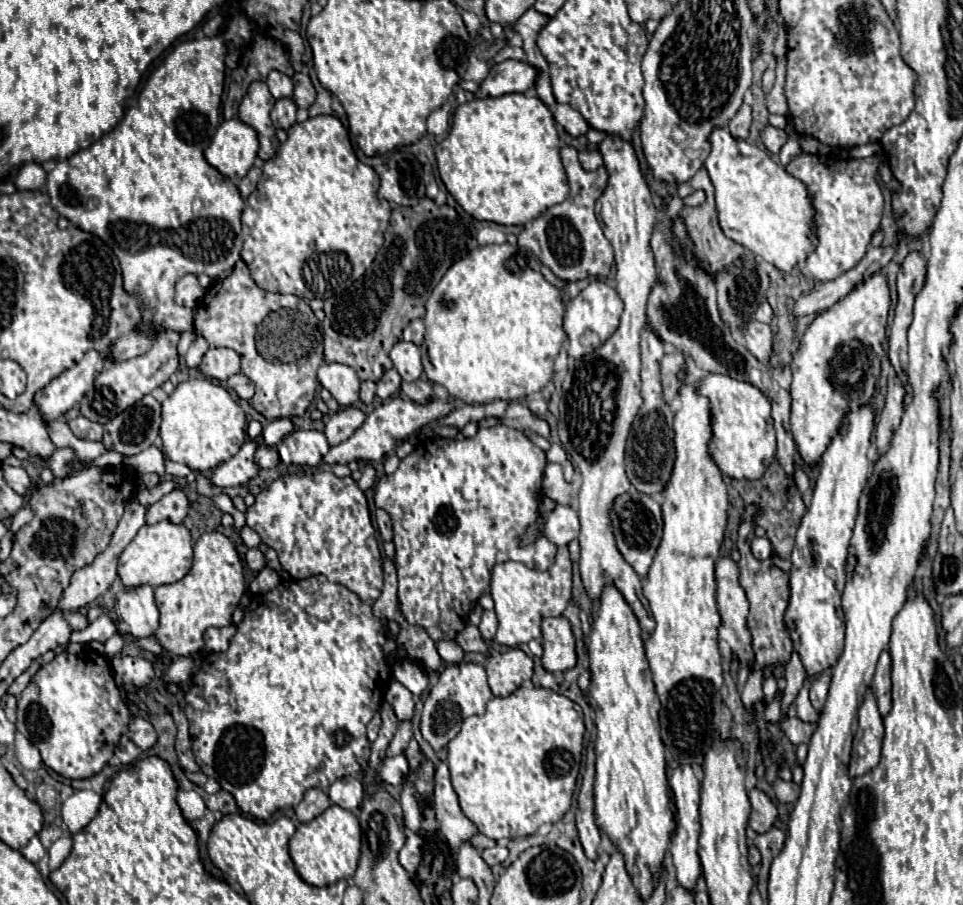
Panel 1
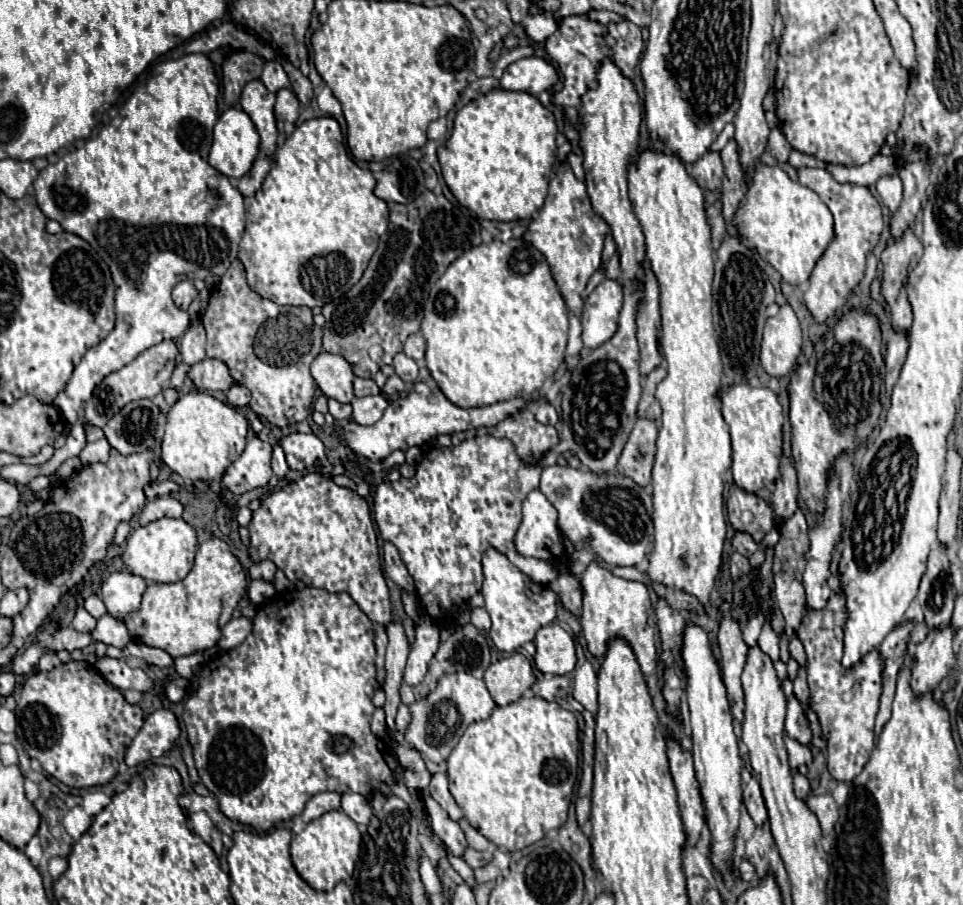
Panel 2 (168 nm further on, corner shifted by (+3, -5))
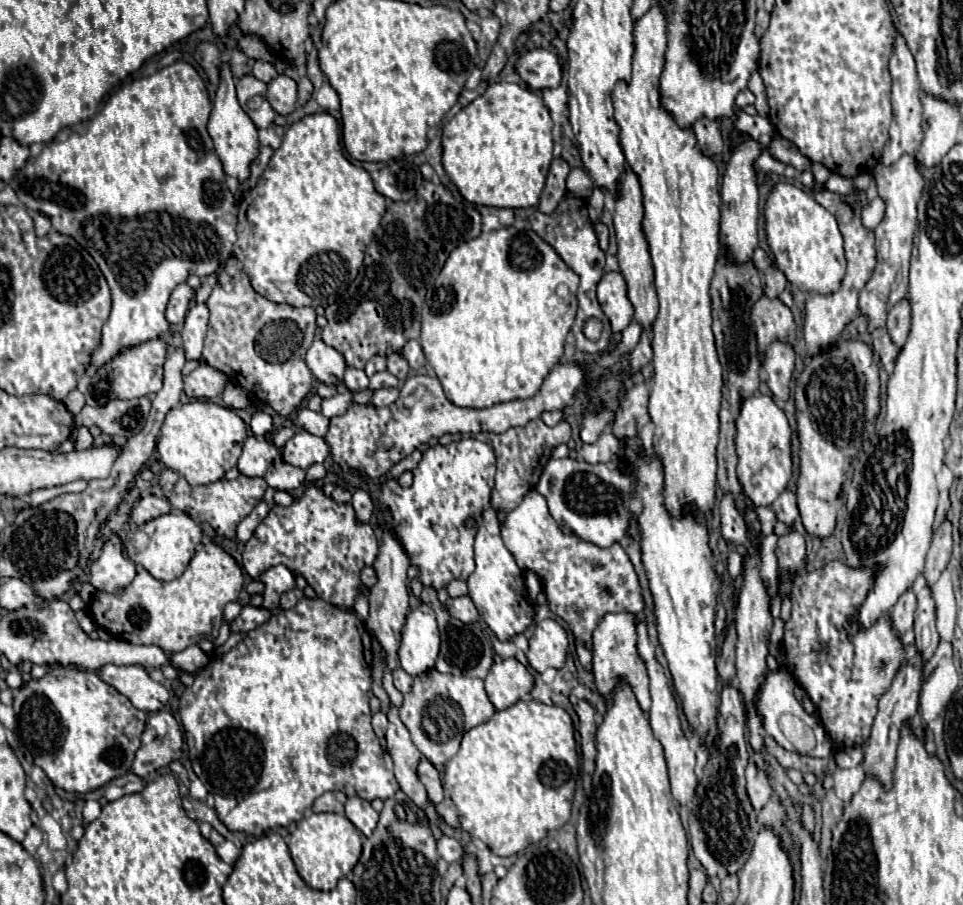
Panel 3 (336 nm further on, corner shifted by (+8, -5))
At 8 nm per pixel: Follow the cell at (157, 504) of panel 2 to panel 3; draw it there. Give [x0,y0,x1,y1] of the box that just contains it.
[131,496,171,526]

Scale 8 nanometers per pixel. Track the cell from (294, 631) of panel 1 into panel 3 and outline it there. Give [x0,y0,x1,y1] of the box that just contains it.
[179,598,399,838]

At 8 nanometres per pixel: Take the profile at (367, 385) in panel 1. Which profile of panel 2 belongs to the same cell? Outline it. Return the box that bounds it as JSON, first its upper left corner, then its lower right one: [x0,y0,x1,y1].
[354,378,380,396]

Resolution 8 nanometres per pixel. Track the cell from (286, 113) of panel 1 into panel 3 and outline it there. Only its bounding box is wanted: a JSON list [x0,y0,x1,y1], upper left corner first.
[267,76,297,116]

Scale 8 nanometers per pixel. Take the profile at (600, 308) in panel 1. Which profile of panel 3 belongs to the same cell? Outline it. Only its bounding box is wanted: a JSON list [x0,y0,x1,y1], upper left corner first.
[597,272,633,334]

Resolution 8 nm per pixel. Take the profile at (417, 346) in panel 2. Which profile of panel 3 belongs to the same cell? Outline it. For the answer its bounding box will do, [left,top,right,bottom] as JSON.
[403,340,425,370]

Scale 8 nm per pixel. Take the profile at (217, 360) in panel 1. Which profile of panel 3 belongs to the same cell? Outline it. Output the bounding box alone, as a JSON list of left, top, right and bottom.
[183,362,227,398]

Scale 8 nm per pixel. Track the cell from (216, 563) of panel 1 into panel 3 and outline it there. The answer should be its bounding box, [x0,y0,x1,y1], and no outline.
[91,544,243,654]

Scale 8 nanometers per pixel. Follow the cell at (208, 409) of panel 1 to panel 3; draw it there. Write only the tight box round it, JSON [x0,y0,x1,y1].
[157,400,245,486]

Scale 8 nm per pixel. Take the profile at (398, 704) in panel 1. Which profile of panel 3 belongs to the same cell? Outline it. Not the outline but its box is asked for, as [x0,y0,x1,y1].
[393,668,413,694]

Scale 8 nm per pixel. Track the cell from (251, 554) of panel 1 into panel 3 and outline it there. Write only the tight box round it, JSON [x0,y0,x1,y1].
[259,566,295,612]

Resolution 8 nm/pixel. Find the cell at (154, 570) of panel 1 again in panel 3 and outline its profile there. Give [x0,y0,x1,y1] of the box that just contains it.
[125,512,201,580]

